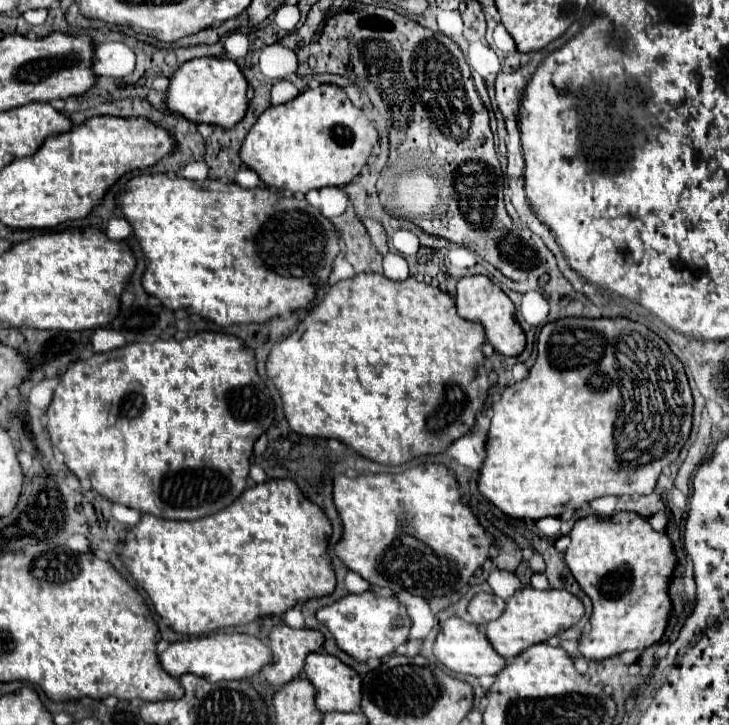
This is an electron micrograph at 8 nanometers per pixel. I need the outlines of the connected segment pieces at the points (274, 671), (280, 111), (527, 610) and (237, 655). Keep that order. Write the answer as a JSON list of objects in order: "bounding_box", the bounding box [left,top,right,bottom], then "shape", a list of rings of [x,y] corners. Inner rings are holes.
[{"bounding_box":[263,625,325,687],"shape":[[[289,625],[273,627],[269,639],[273,661],[269,667],[263,667],[263,675],[275,687],[285,685],[293,677],[297,677],[303,669],[305,657],[319,651],[325,641],[321,631],[293,629]]]},{"bounding_box":[241,85,377,195],"shape":[[[319,85],[319,89],[305,91],[285,105],[267,107],[245,137],[241,147],[241,159],[249,169],[259,173],[269,189],[305,195],[305,191],[321,187],[347,185],[365,167],[377,143],[377,129],[367,119],[367,115],[347,99],[345,91],[337,85]]]},{"bounding_box":[485,589,585,659],"shape":[[[521,589],[517,591],[509,601],[505,613],[485,625],[485,635],[489,637],[493,649],[505,657],[513,659],[521,651],[529,649],[535,643],[543,643],[549,637],[573,627],[579,623],[579,619],[585,615],[585,607],[581,599],[571,595],[569,591],[557,591],[557,589],[547,589],[547,591],[537,591],[537,589]]]},{"bounding_box":[159,633,271,683],"shape":[[[215,633],[205,637],[191,637],[185,641],[171,643],[167,651],[159,655],[161,667],[169,675],[181,677],[185,673],[193,673],[193,675],[207,677],[213,683],[223,679],[247,679],[259,673],[261,667],[269,663],[269,659],[271,659],[269,647],[261,639],[245,633]]]}]

